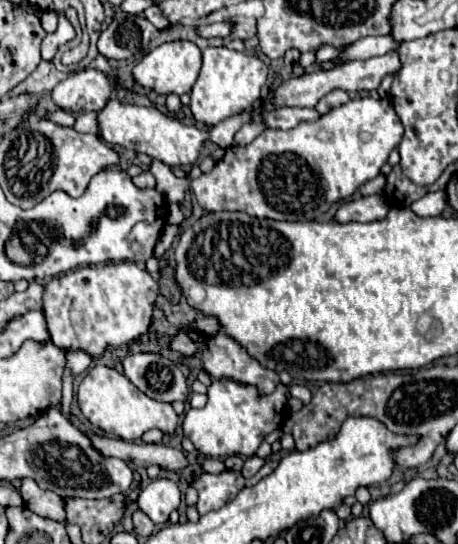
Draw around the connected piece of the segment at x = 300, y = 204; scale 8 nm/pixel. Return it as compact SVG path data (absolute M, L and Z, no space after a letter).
M354 98L324 114L320 122L302 122L292 130L266 130L248 146L226 148L224 158L218 160L210 172L202 174L196 180L175 177L171 168L158 160L152 160L150 172L158 180L156 190L166 196L168 203L182 203L185 192L191 190L196 194L198 204L208 212L242 210L256 218L316 220L318 216L328 212L332 204L348 200L364 182L380 174L380 168L388 160L392 148L400 144L402 132L402 122L388 100Z

